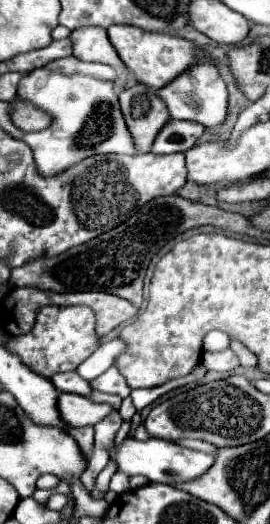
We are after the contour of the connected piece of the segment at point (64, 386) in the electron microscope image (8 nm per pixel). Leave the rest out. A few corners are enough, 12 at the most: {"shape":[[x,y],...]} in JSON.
{"shape":[[58,372],[50,382],[60,392],[92,396],[92,386],[78,372]]}

